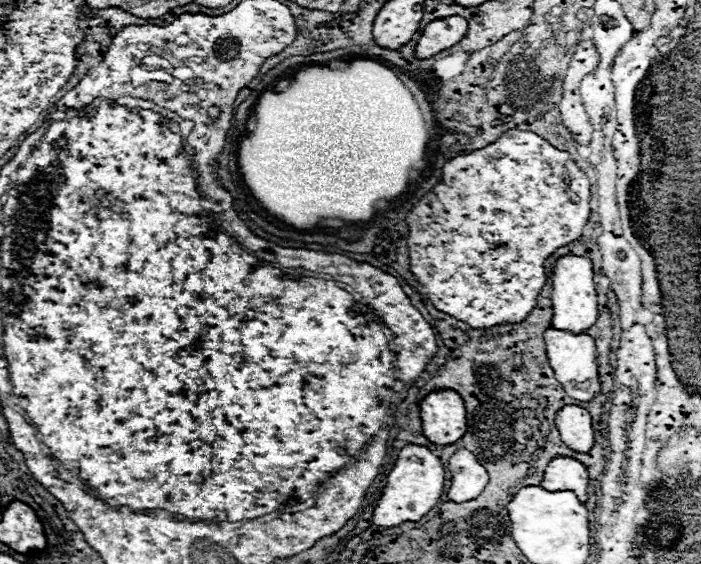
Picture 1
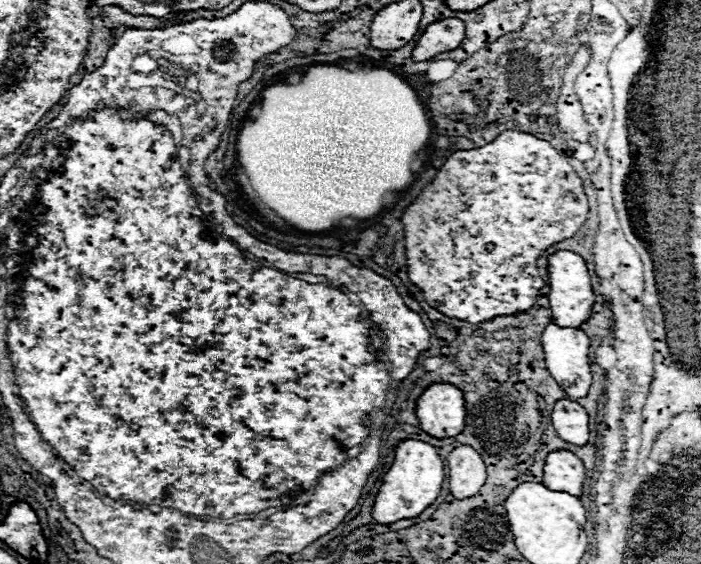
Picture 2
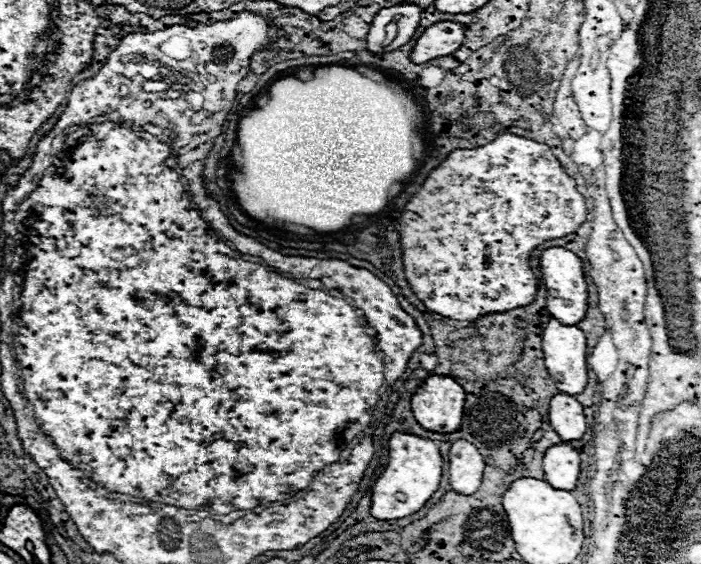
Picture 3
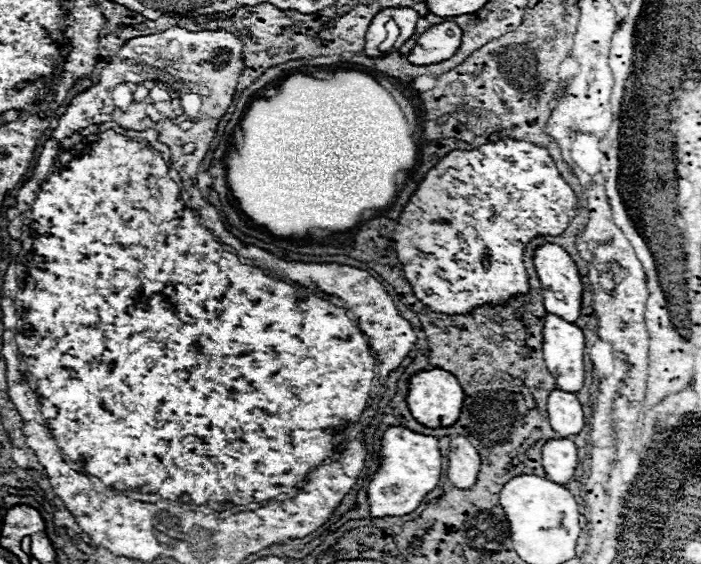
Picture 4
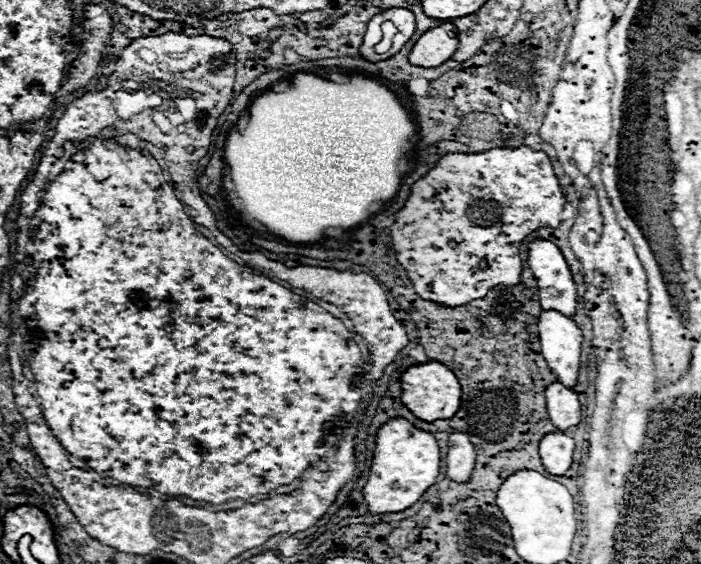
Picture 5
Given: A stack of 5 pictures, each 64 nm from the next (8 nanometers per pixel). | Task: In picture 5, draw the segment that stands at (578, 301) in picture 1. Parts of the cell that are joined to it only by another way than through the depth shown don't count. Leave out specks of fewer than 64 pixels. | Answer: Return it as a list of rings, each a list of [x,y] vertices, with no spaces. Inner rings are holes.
[[[542,238],[532,240],[528,244],[528,266],[538,282],[540,306],[544,310],[558,310],[572,318],[576,314],[578,294],[558,246]]]

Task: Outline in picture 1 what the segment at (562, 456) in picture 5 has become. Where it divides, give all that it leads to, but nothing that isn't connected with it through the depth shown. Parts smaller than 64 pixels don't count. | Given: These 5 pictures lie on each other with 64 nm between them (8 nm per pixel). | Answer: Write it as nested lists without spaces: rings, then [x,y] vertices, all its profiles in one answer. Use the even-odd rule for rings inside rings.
[[[556,456],[552,458],[550,466],[544,472],[542,484],[546,490],[572,490],[580,502],[588,500],[586,486],[588,486],[588,470],[582,462],[570,456]]]

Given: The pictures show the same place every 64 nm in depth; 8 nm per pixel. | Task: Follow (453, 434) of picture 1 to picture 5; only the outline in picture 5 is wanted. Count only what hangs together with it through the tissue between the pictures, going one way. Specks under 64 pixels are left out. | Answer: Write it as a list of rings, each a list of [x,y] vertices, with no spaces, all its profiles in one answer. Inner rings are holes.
[[[428,360],[406,368],[406,372],[402,372],[400,376],[400,386],[402,386],[402,402],[406,404],[406,408],[410,408],[414,416],[426,422],[448,420],[456,414],[460,406],[460,396],[462,396],[460,382],[452,374],[452,370],[448,370],[442,362]]]

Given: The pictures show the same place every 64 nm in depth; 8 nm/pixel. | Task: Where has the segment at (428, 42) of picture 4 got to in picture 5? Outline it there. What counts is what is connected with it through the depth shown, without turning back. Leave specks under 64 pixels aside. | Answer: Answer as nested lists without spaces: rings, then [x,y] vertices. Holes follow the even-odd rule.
[[[442,24],[424,32],[410,52],[410,64],[422,68],[434,68],[446,62],[458,48],[458,28],[454,24]]]

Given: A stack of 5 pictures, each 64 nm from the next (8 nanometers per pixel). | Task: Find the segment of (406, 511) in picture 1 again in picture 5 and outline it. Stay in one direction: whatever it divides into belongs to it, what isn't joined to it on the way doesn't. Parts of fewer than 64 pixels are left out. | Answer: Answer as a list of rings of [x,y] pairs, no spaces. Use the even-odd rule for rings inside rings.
[[[392,418],[376,432],[376,448],[370,476],[362,488],[370,514],[400,512],[410,508],[436,482],[440,470],[440,448],[432,432],[412,426],[406,418]]]

